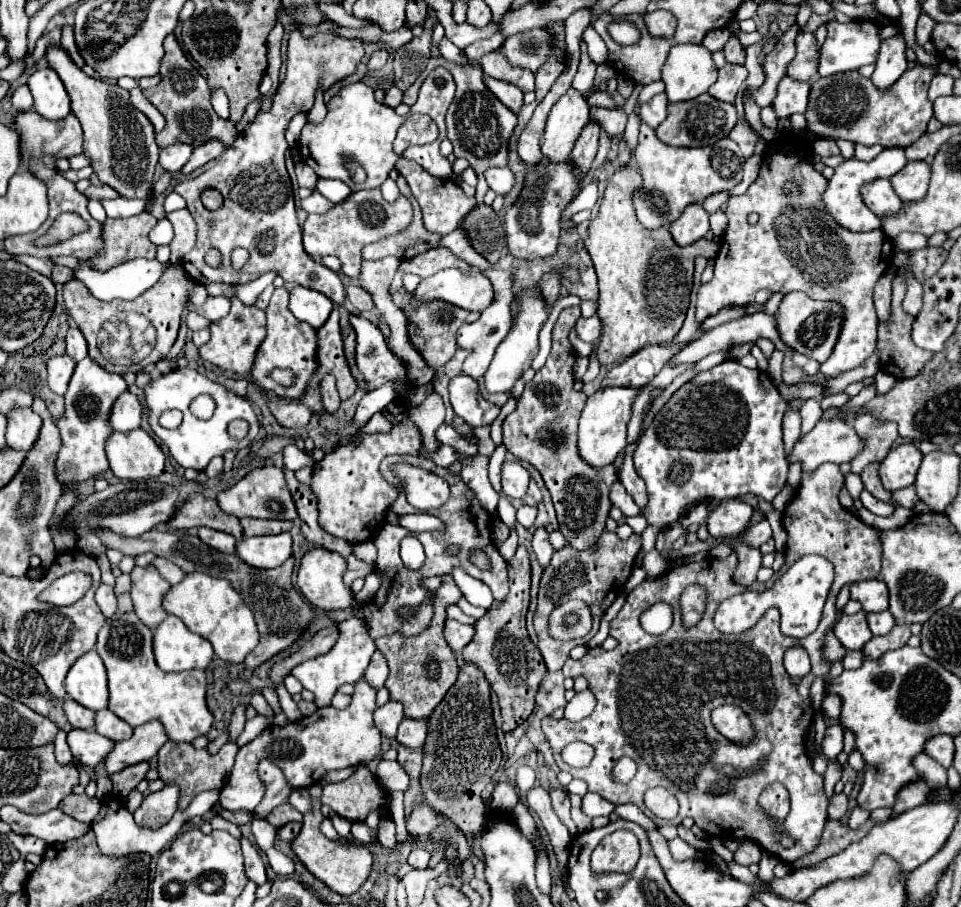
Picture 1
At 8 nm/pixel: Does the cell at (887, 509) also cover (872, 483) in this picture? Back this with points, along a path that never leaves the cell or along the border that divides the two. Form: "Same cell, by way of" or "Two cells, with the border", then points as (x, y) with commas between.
Two cells, with the border (865, 488), (866, 491), (869, 491), (872, 495), (874, 495), (874, 497), (877, 497), (882, 501), (891, 503), (895, 508)

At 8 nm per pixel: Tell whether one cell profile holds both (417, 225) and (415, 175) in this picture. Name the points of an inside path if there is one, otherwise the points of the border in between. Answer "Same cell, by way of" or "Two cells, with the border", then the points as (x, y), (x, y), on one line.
Two cells, with the border (400, 175), (406, 178), (412, 190), (412, 195), (420, 206), (426, 229), (431, 231), (431, 234), (440, 234), (442, 236)

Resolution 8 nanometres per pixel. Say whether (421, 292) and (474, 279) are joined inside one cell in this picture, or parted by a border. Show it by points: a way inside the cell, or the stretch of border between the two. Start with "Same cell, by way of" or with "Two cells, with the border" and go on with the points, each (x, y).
Same cell, by way of (432, 283)

